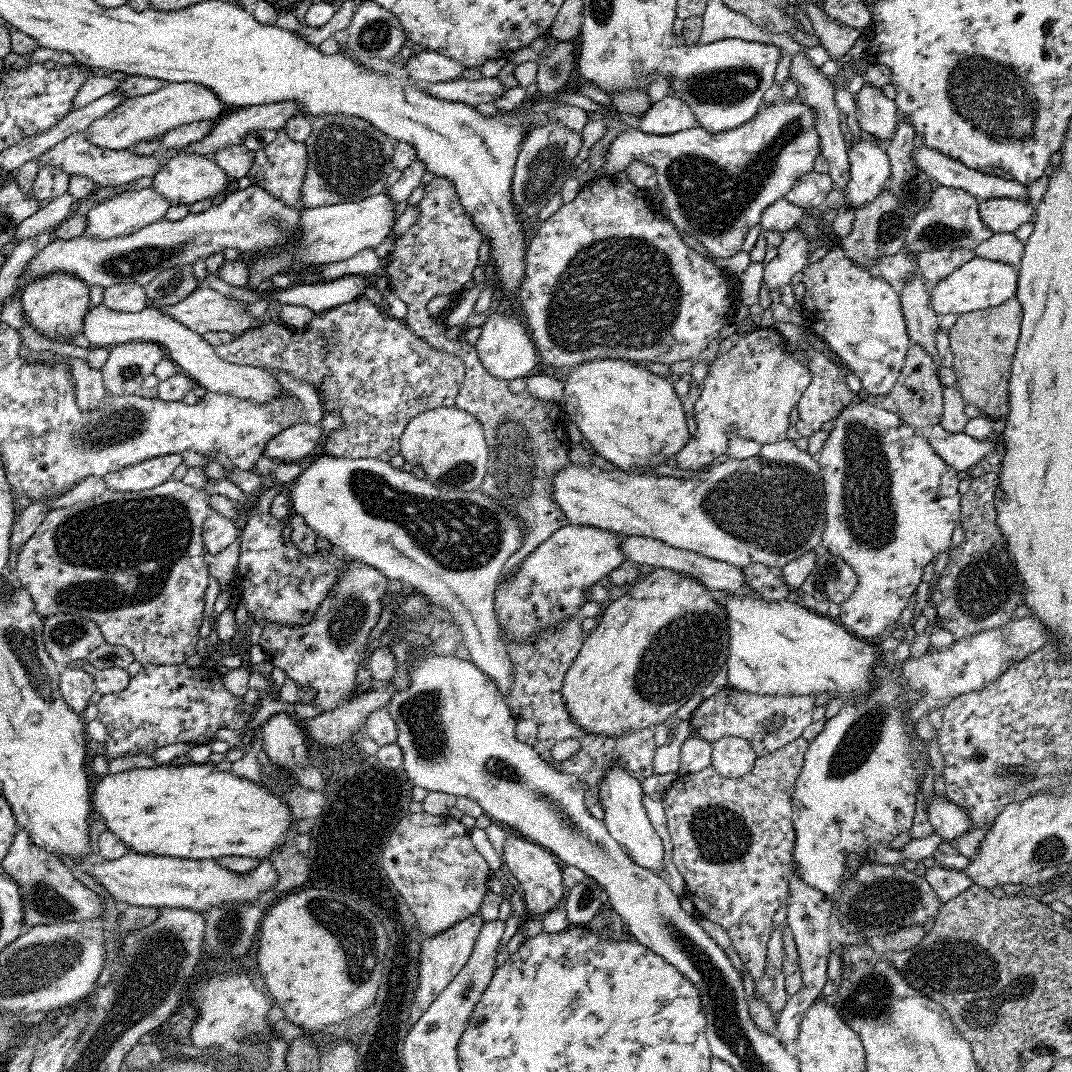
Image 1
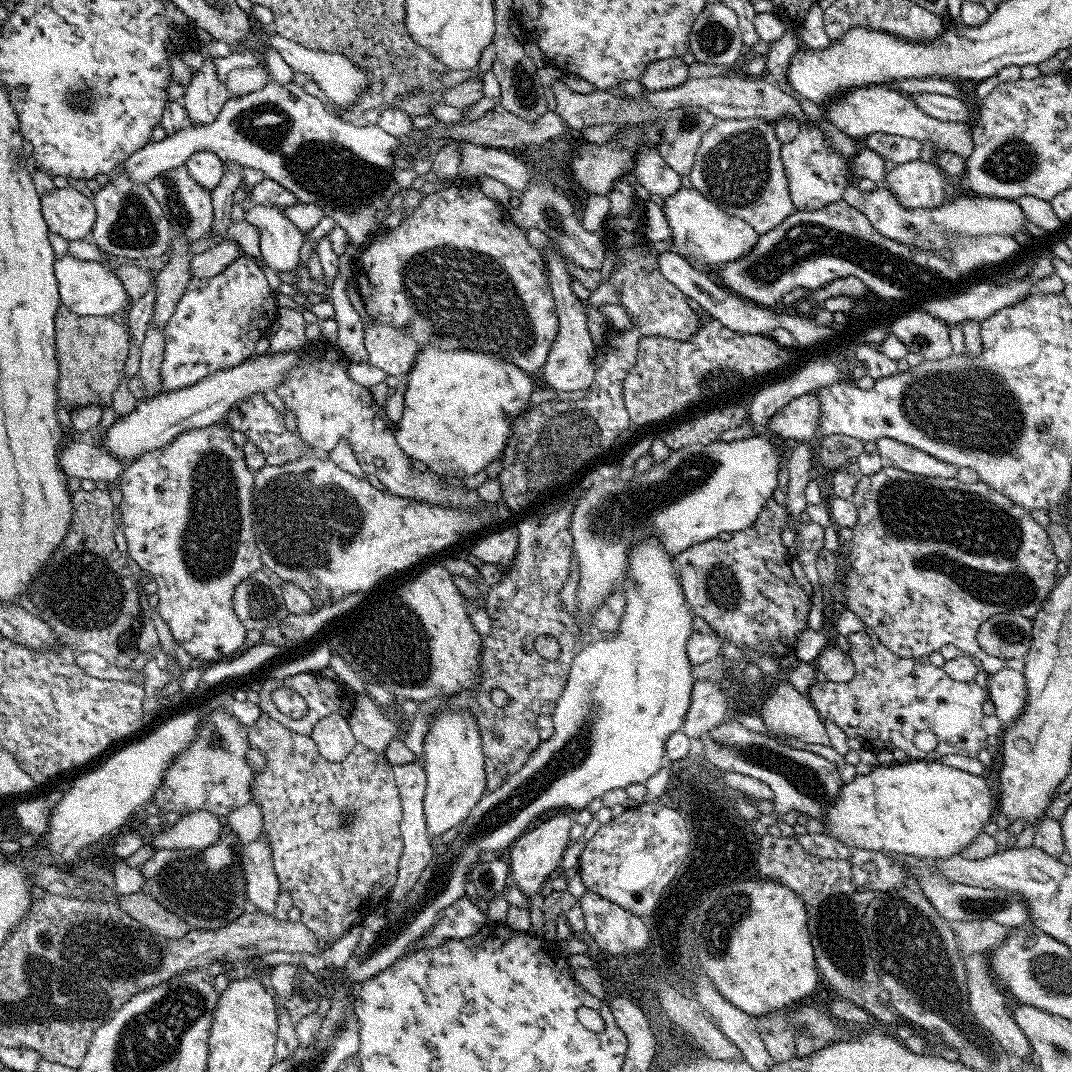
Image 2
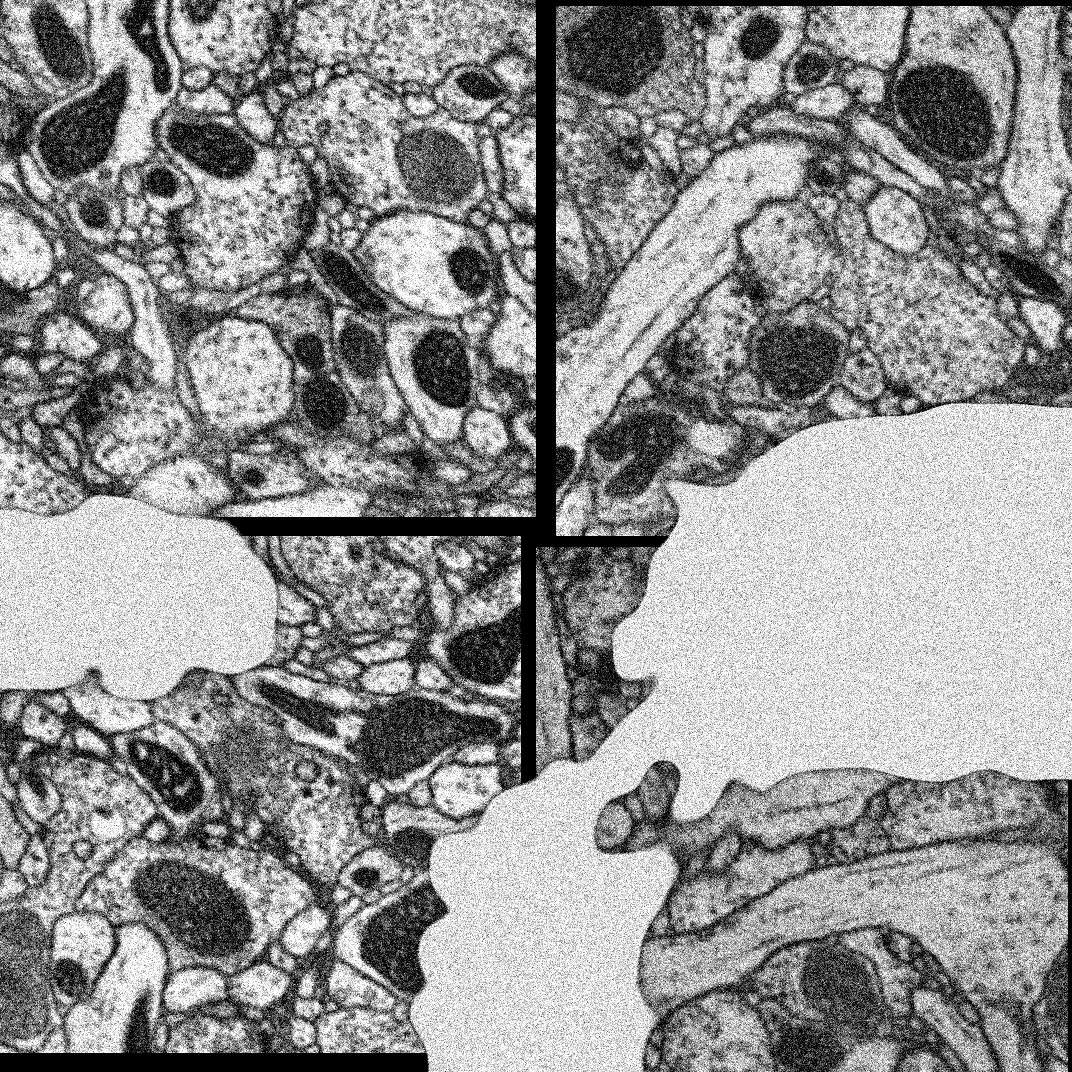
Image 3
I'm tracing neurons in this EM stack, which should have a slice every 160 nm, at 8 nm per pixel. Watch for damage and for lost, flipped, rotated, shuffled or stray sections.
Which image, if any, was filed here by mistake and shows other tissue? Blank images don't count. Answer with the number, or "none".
none

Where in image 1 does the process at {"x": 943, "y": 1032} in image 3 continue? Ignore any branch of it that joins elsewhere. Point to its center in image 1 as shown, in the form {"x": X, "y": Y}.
{"x": 548, "y": 586}

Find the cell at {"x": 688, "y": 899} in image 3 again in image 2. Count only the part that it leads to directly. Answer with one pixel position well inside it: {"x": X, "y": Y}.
{"x": 219, "y": 320}

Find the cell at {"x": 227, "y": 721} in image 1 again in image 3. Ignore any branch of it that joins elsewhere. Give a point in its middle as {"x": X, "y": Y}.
{"x": 379, "y": 157}

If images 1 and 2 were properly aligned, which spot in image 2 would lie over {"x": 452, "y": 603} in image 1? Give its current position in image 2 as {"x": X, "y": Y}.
{"x": 612, "y": 590}

